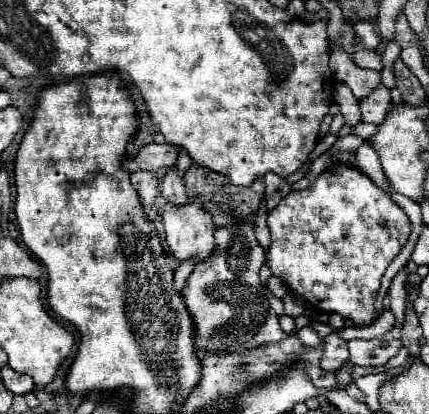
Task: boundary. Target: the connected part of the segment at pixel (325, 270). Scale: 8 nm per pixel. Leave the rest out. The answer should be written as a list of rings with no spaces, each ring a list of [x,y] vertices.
[[[334,165],[332,169],[320,173],[308,189],[288,193],[268,213],[268,229],[272,241],[266,249],[266,263],[274,277],[282,279],[296,295],[320,311],[338,313],[344,319],[352,319],[356,325],[370,325],[376,313],[374,303],[380,279],[388,263],[406,243],[410,221],[406,213],[356,167]]]

